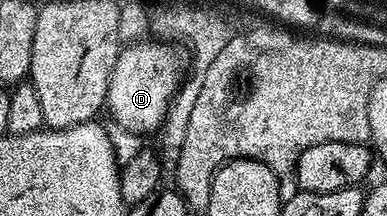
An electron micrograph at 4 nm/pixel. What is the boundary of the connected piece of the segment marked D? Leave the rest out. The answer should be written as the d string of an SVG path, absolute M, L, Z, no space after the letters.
M141 39L125 44L121 48L118 59L114 63L112 78L108 80L107 112L112 112L115 124L121 129L127 129L129 133L145 135L155 134L160 129L172 98L180 89L182 74L180 75L180 57L171 44L157 39Z

